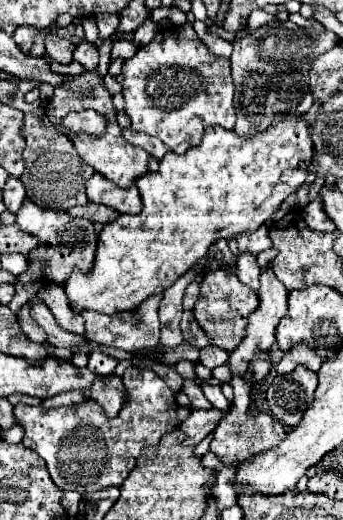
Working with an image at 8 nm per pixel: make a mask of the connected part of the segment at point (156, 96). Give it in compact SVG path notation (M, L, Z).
M190 23L162 27L154 39L140 47L132 59L126 59L122 67L122 95L126 99L126 113L132 119L132 129L158 137L174 153L186 153L186 149L200 145L202 133L210 125L234 129L236 121L230 61L212 55L200 39L190 39L190 33L194 33Z

